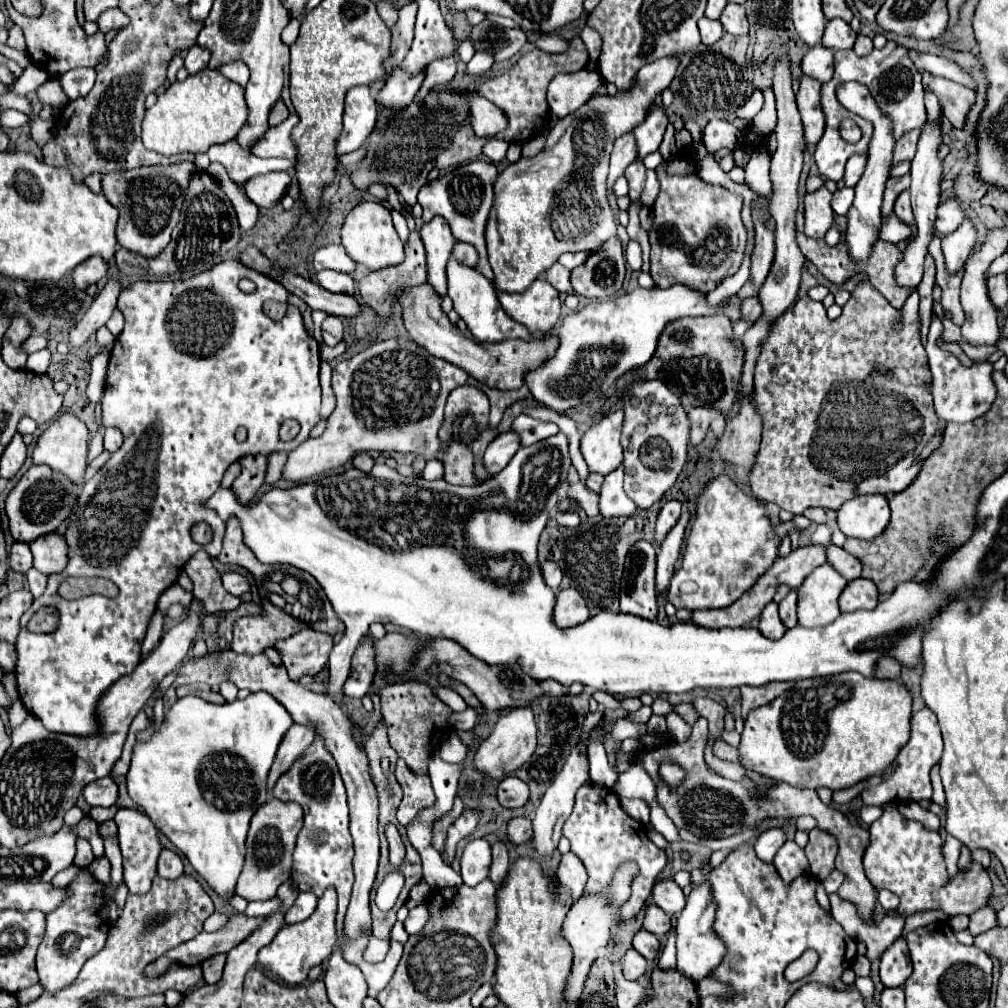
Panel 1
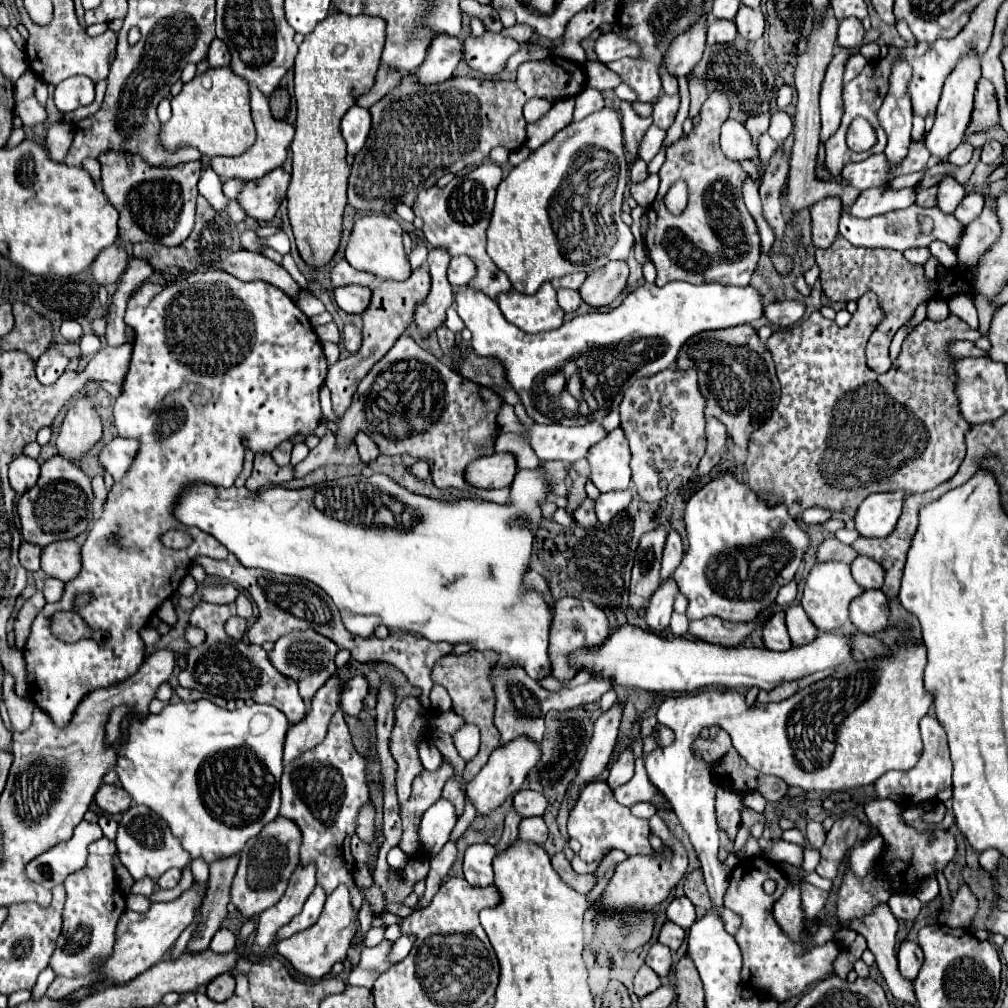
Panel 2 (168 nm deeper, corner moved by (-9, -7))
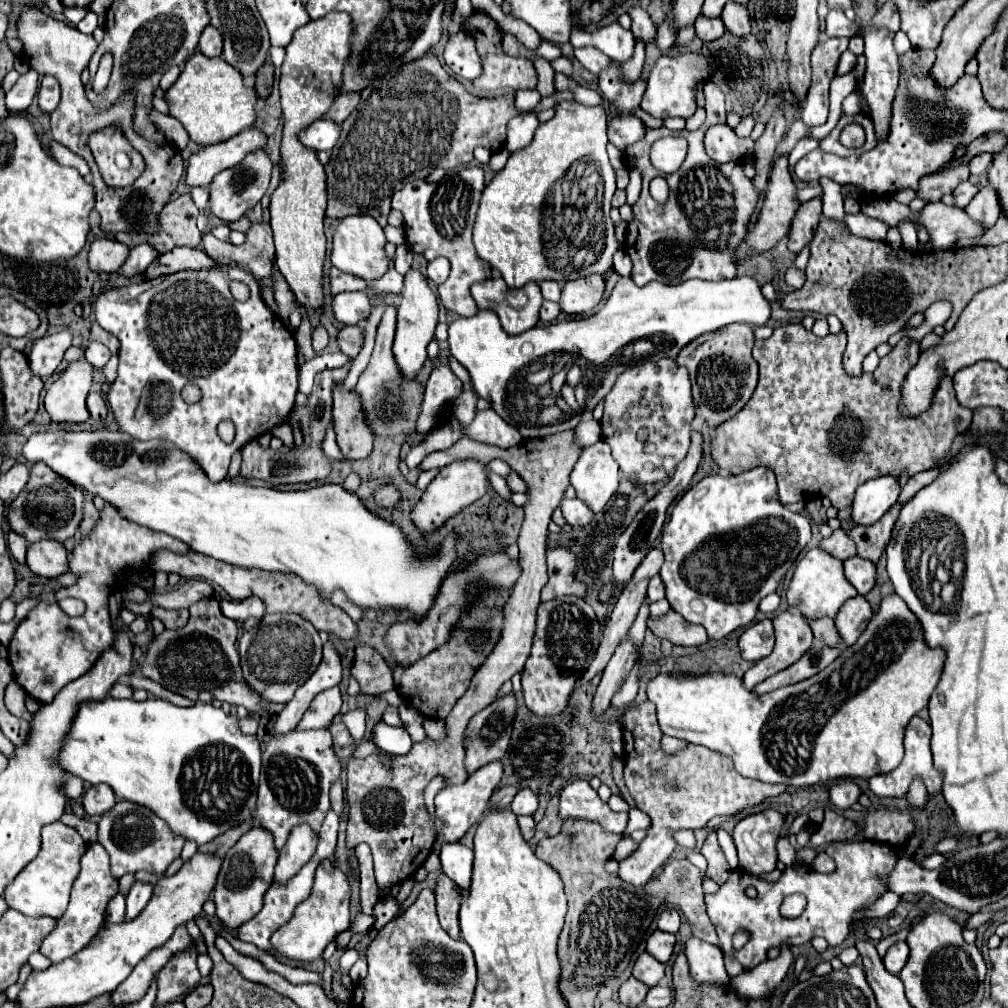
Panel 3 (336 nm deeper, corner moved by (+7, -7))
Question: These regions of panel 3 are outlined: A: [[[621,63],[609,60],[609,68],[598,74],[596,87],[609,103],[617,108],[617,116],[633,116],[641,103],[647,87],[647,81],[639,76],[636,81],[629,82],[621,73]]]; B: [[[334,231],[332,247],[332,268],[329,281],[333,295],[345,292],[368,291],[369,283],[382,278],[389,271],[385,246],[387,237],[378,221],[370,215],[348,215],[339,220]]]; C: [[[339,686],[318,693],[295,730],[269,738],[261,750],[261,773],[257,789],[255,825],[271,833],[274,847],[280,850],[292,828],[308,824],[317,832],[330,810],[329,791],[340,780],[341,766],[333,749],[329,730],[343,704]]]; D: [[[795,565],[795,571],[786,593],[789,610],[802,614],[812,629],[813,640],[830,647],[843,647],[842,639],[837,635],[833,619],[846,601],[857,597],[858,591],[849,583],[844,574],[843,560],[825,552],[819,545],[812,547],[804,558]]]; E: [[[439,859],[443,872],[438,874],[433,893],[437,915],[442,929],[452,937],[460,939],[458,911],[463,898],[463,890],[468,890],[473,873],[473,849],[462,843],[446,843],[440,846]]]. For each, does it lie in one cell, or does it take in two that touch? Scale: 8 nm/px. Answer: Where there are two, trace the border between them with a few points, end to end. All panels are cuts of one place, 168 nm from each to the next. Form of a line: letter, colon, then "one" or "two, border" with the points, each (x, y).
A: one
B: two, border (333, 266), (361, 277), (368, 284)
C: two, border (328, 728), (311, 729), (294, 730)
D: two, border (806, 619), (819, 616), (828, 616), (832, 619)
E: two, border (443, 871), (452, 880), (462, 890)

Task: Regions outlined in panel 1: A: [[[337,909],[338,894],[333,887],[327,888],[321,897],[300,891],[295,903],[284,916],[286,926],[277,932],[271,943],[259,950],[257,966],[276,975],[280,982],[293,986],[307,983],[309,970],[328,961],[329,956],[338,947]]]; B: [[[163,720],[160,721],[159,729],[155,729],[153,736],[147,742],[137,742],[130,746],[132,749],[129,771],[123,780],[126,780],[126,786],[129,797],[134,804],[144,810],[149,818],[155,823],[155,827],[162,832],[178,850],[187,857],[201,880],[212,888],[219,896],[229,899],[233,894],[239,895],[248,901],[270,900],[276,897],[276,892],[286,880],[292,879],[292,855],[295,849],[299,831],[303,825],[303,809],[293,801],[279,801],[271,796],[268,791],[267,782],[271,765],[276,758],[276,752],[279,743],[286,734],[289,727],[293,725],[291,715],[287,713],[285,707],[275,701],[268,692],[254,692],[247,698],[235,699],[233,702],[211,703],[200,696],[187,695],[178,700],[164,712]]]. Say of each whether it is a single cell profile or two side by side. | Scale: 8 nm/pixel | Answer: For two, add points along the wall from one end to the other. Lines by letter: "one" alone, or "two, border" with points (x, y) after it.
A: two, border (318, 897), (316, 908), (304, 920), (286, 925)
B: two, border (271, 796), (250, 818), (244, 840), (242, 867), (235, 882), (234, 893)

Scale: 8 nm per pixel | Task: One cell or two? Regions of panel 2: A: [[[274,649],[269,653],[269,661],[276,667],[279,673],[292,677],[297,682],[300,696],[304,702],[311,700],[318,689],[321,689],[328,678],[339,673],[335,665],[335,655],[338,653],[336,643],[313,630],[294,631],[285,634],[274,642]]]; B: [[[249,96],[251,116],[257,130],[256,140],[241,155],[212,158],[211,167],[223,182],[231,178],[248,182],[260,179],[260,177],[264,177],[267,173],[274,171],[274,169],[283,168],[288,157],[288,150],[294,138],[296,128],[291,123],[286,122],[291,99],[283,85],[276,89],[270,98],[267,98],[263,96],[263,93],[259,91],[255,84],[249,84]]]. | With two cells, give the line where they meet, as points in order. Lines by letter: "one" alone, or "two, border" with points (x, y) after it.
A: one
B: two, border (269, 98), (268, 107), (270, 113), (277, 120), (285, 120)

